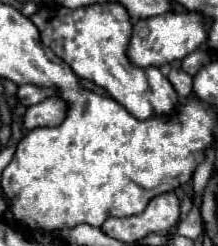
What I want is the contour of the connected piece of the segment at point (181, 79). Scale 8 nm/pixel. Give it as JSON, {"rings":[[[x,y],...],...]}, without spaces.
{"rings":[[[171,70],[169,72],[169,82],[173,84],[173,88],[175,88],[175,92],[179,94],[179,98],[187,98],[187,96],[191,96],[191,84],[193,84],[193,78],[187,74],[187,72],[183,72],[183,70]]]}

